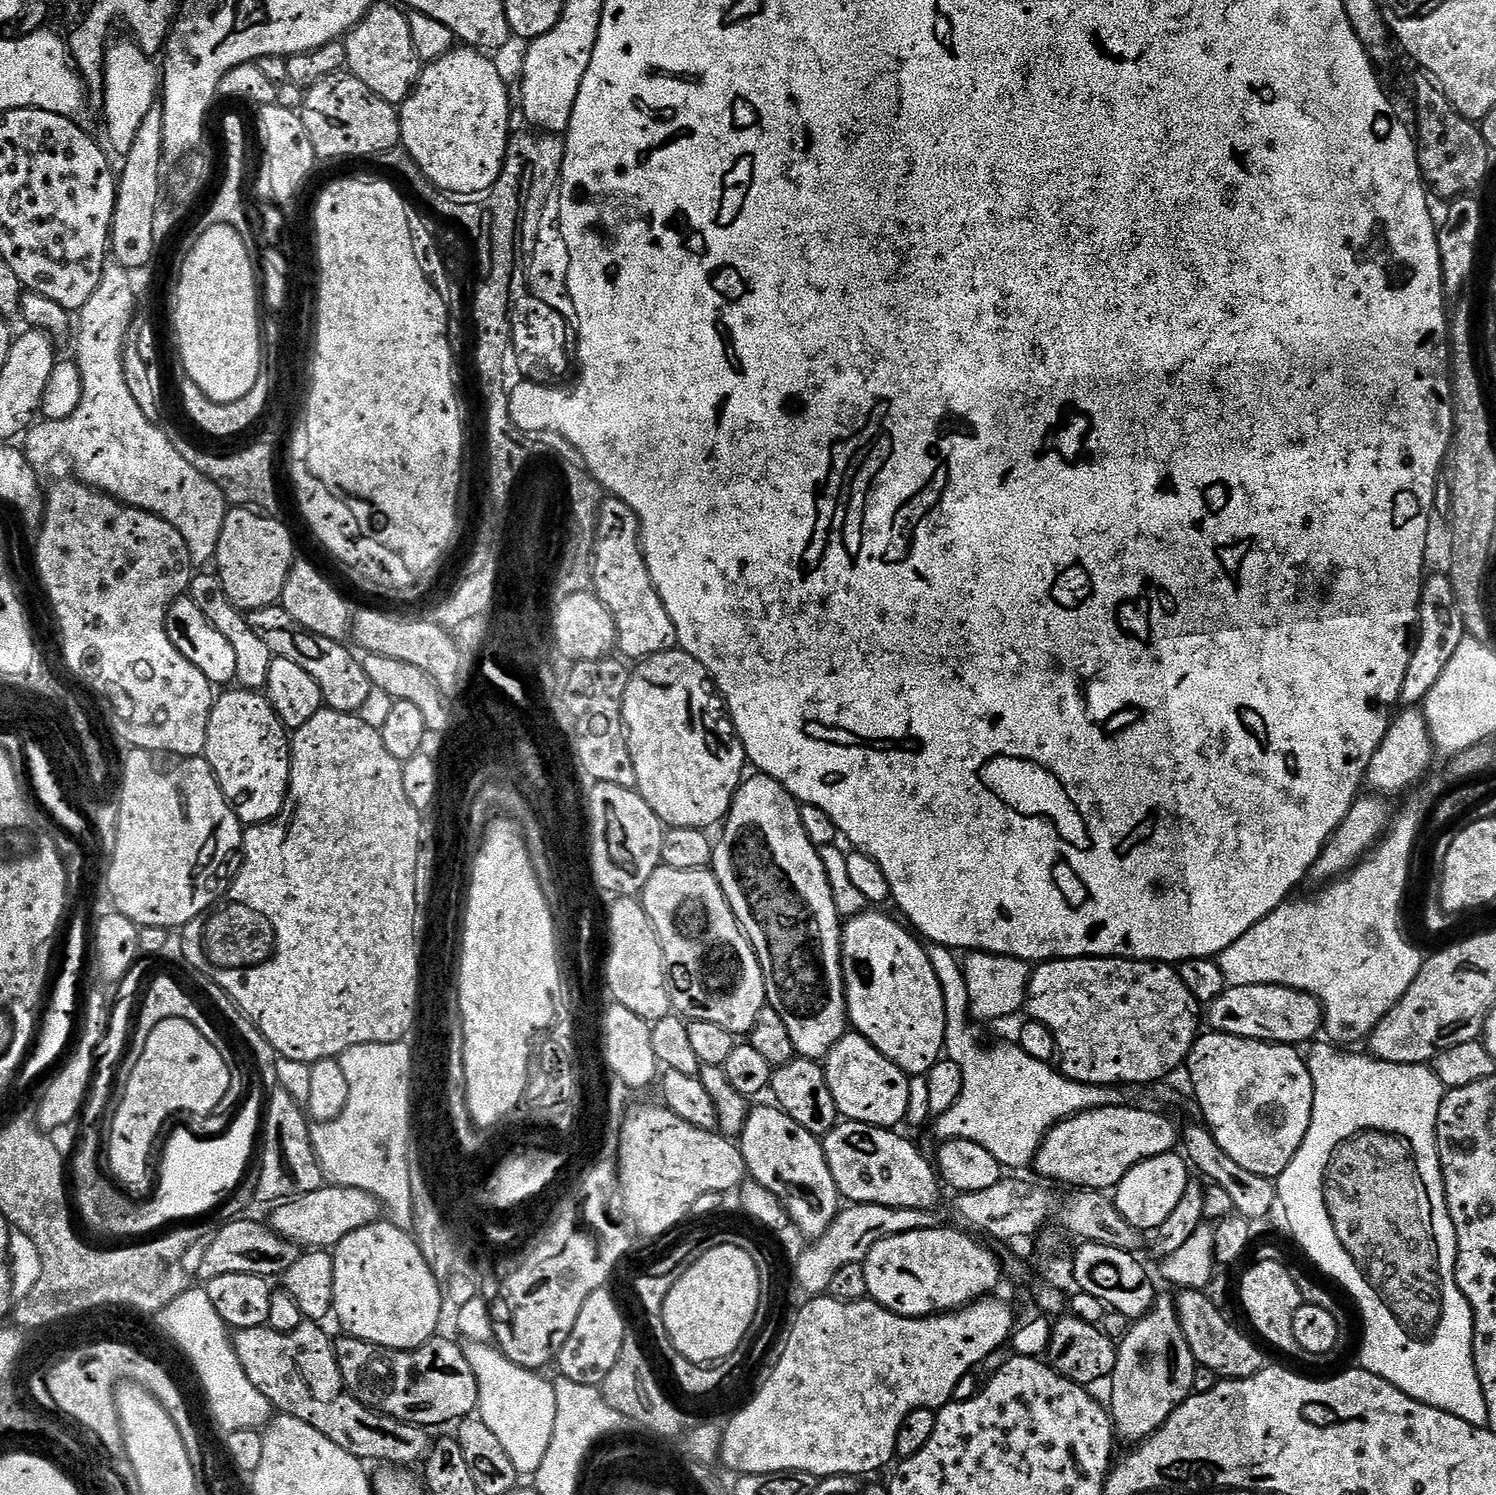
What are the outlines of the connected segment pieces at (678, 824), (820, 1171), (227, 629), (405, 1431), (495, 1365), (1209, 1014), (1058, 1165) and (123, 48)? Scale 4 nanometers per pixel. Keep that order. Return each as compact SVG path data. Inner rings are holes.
M682 650L659 652L657 656L649 656L647 660L639 661L631 669L628 677L628 685L624 695L624 726L628 738L630 758L634 762L635 789L646 802L646 806L650 806L650 810L654 810L654 814L658 814L660 821L668 828L708 830L711 829L711 824L719 825L732 809L732 799L736 796L736 791L740 789L740 785L745 779L744 764L746 768L746 757L742 742L732 724L732 718L728 715L728 710L724 707L724 701L720 699L720 694L716 691L706 669L690 654L686 654Z
M753 1107L738 1137L747 1175L766 1186L766 1190L782 1202L789 1221L794 1228L796 1224L802 1235L820 1237L842 1208L842 1197L836 1189L834 1174L830 1174L823 1143L810 1134L810 1130L798 1126L798 1122L794 1122L794 1118L780 1107L771 1107Z
M200 570L193 575L186 594L194 602L194 606L198 606L198 610L202 610L202 614L206 614L206 618L210 618L210 622L214 622L218 630L222 630L230 646L234 646L238 662L235 683L244 690L263 690L270 674L270 662L274 659L270 646L266 646L266 642L262 642L262 638L258 638L258 634L250 630L247 615L236 608L230 598L226 598L226 589L222 587L219 575L215 571L208 571L212 570Z
M303 1322L290 1333L280 1333L267 1326L242 1328L231 1339L247 1378L266 1396L277 1413L298 1418L306 1422L306 1426L314 1426L314 1430L318 1430L318 1434L326 1434L334 1446L342 1446L342 1450L365 1462L384 1460L380 1462L388 1466L419 1465L428 1455L430 1447L430 1439L424 1433L427 1431L421 1425L406 1424L403 1420L395 1420L392 1416L384 1416L381 1412L362 1406L358 1398L351 1396L344 1387L333 1337L328 1337L320 1328L323 1327L316 1322Z
M468 1342L463 1345L463 1350L478 1384L478 1419L502 1442L519 1475L531 1477L541 1465L554 1431L557 1405L553 1381L543 1380L539 1371L520 1368L492 1344Z
M1273 984L1225 987L1222 995L1206 1008L1206 1024L1211 1031L1247 1040L1265 1040L1268 1044L1301 1046L1307 1040L1315 1041L1316 1031L1321 1031L1323 1023L1324 1008L1318 998Z
M1113 1106L1079 1112L1050 1129L1040 1144L1034 1169L1048 1180L1078 1184L1082 1190L1112 1190L1134 1165L1155 1156L1166 1156L1178 1144L1178 1128L1164 1116L1144 1108Z
M131 39L120 40L109 47L104 54L104 124L108 127L107 147L117 157L130 154L130 145L134 143L138 130L142 130L142 122L151 108L157 107L158 93L162 88L162 76L151 64L149 53L143 52L139 44Z

